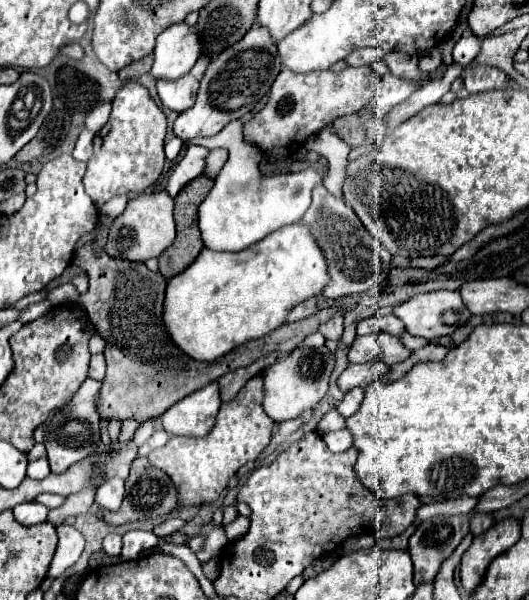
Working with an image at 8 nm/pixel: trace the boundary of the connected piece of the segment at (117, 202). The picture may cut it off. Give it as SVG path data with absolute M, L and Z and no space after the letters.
M118 195L118 197L112 197L108 203L104 203L102 207L100 207L100 211L104 213L104 215L108 215L108 217L118 217L122 211L124 211L124 207L126 207L126 203L128 203L128 197L126 195Z

